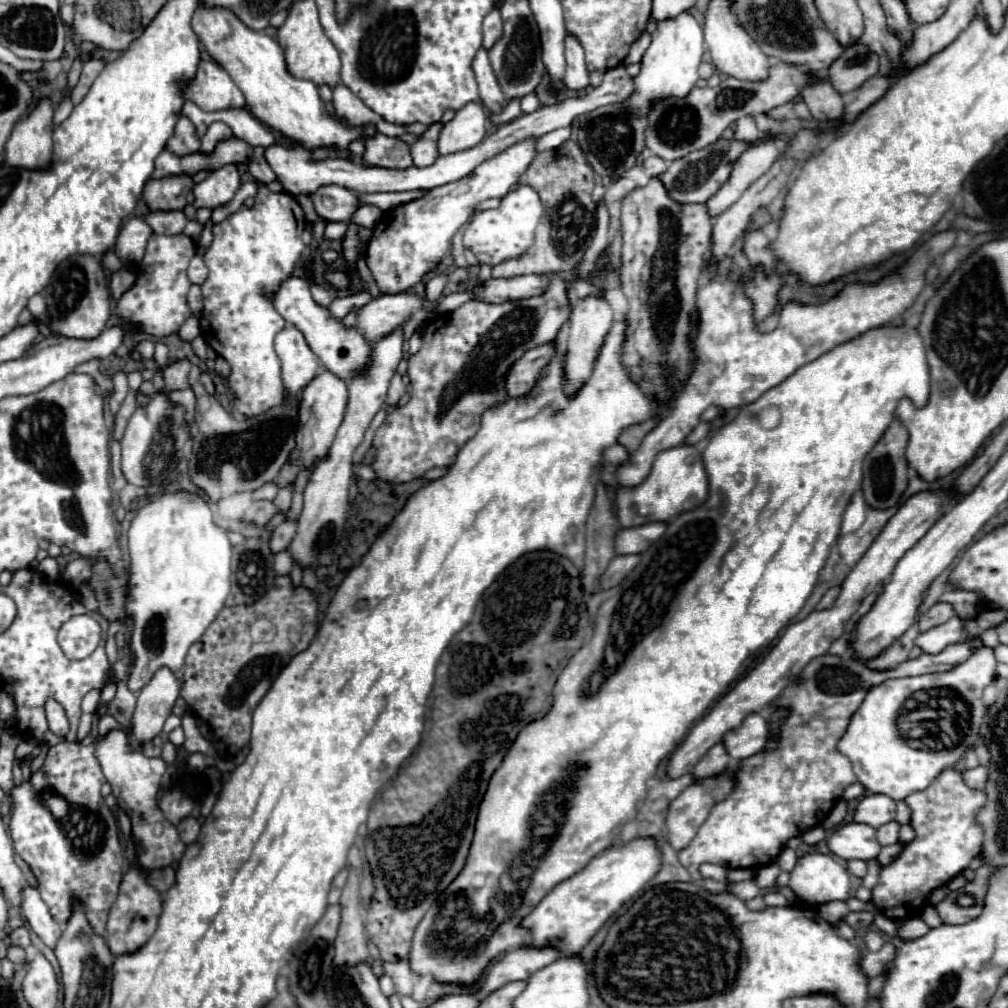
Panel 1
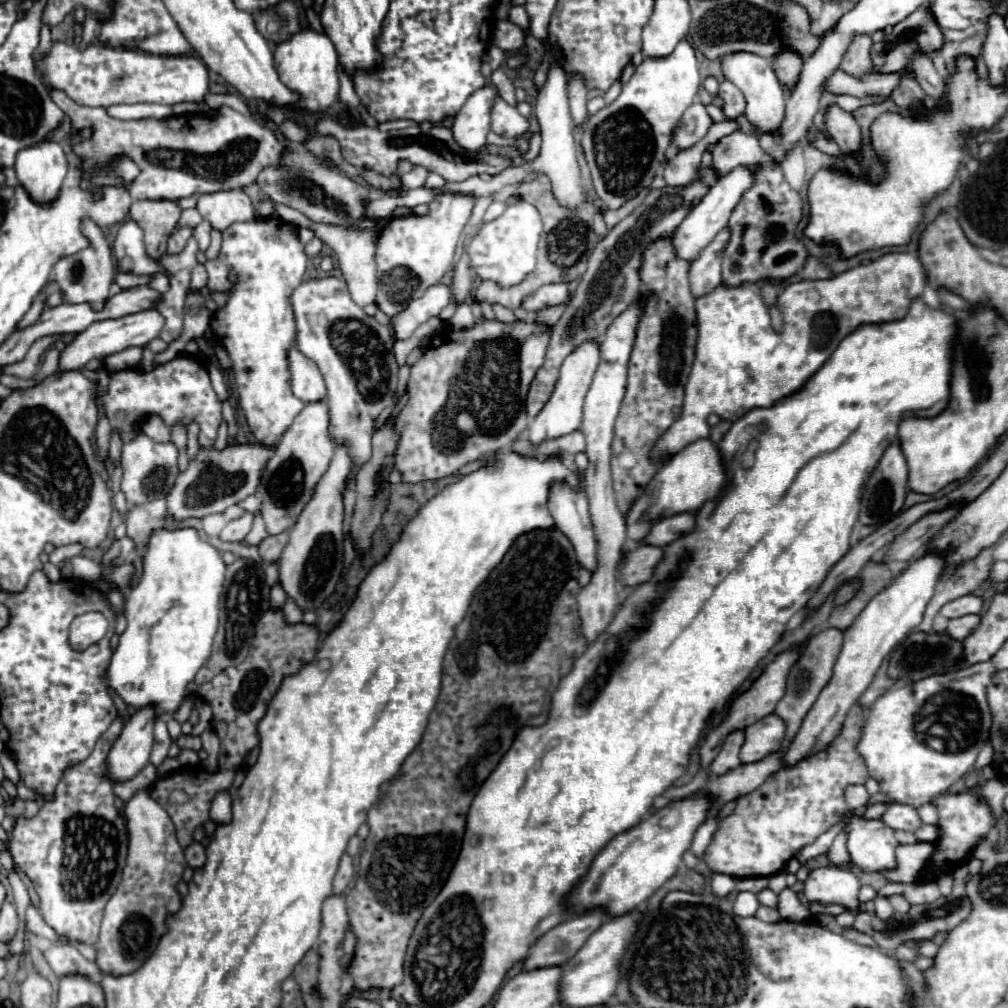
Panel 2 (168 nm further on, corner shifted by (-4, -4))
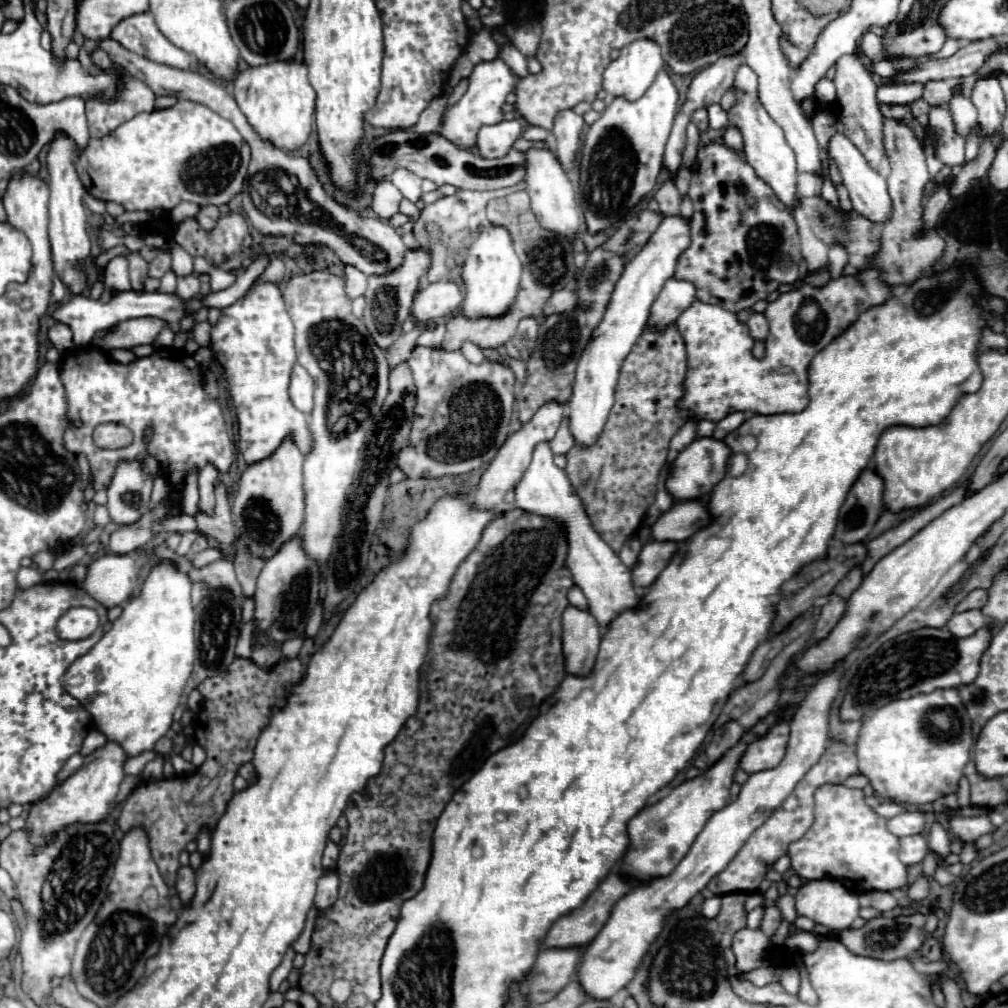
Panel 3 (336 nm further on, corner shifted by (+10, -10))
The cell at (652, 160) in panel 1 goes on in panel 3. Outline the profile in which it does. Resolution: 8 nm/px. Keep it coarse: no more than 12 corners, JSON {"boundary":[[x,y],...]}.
{"boundary":[[672,178],[658,186],[656,198],[662,214],[680,212],[680,192]]}

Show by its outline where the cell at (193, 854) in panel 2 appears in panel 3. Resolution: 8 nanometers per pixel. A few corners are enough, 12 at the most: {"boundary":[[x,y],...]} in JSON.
{"boundary":[[190,866],[178,870],[176,890],[184,904],[196,892],[194,870]]}

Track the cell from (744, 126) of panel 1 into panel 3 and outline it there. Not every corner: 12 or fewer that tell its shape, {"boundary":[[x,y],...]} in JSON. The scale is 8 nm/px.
{"boundary":[[698,150],[676,278],[730,312],[800,276],[792,212],[744,154]]}

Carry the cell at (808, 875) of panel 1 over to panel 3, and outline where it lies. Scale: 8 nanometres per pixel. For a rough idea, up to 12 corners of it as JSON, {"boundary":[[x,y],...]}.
{"boundary":[[838,880],[798,888],[796,910],[830,930],[858,918],[858,896]]}

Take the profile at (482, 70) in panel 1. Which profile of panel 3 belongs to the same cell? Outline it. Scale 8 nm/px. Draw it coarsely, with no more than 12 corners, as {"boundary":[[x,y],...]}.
{"boundary":[[518,120],[486,124],[478,130],[484,158],[500,158],[520,138]]}

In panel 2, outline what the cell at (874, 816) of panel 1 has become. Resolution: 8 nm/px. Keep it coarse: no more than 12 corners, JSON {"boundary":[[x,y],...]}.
{"boundary":[[892,802],[882,820],[894,830],[922,826],[914,806]]}

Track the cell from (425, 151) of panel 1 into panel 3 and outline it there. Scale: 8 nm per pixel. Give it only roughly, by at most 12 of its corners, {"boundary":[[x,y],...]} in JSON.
{"boundary":[[382,180],[374,190],[372,210],[388,220],[398,212],[402,194]]}

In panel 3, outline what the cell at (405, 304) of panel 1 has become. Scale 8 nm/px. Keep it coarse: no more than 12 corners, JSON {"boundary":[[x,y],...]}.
{"boundary":[[434,282],[414,294],[410,318],[430,322],[454,314],[460,286]]}

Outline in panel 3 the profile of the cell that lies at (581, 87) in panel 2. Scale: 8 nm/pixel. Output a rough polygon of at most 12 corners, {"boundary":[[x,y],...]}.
{"boundary":[[558,112],[552,134],[564,168],[574,166],[584,118]]}

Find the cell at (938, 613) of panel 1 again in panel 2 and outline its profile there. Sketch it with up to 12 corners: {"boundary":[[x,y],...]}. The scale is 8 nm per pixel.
{"boundary":[[966,594],[948,602],[940,614],[958,618],[980,614],[984,600]]}

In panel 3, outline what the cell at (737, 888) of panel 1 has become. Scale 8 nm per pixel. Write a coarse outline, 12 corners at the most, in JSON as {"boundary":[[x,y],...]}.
{"boundary":[[764,906],[760,930],[776,934],[782,916],[776,906]]}

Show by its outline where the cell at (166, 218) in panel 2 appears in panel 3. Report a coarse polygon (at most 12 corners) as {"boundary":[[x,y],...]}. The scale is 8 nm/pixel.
{"boundary":[[140,254],[128,256],[130,284],[144,288],[148,262]]}

